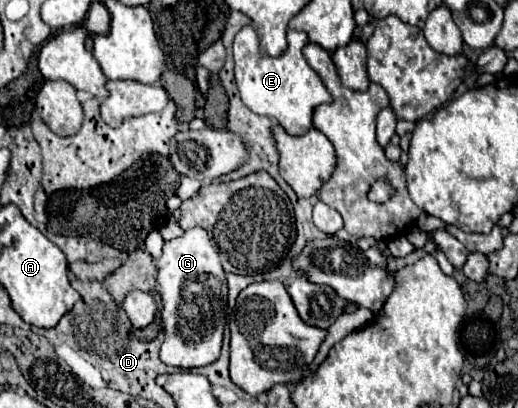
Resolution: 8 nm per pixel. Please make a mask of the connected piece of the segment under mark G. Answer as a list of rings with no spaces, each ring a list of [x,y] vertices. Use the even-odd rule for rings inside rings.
[[[192,227],[182,237],[166,241],[162,247],[162,255],[156,259],[156,269],[158,269],[156,293],[160,295],[162,301],[160,319],[164,331],[160,361],[168,367],[182,367],[182,369],[194,369],[194,367],[204,367],[214,363],[220,355],[220,345],[222,345],[228,287],[226,287],[226,273],[220,265],[220,257],[216,249],[210,243],[208,233],[202,231],[202,227]]]

